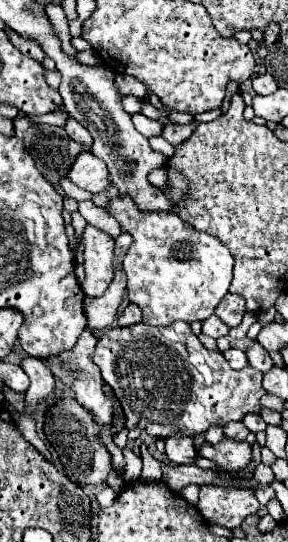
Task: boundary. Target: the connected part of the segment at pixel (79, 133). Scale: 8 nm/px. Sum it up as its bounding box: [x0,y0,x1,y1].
[64,117,92,145]

